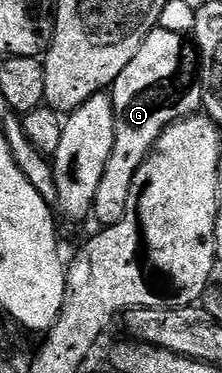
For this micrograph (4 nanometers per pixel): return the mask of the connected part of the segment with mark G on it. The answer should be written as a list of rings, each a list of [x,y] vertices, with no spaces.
[[[153,28],[140,50],[136,50],[132,62],[120,70],[120,78],[116,78],[108,95],[114,107],[114,145],[104,178],[100,178],[100,186],[96,186],[92,213],[93,219],[98,219],[102,226],[124,218],[132,178],[146,161],[160,134],[177,120],[185,120],[202,108],[200,57],[195,45],[185,35]]]

